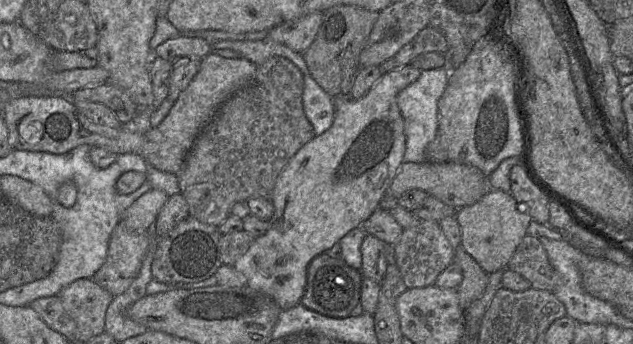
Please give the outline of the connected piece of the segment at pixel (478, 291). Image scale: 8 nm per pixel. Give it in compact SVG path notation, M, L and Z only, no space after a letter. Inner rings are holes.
M459 245L454 249L454 261L462 270L462 281L456 288L459 303L463 311L482 296L488 284L488 274Z

